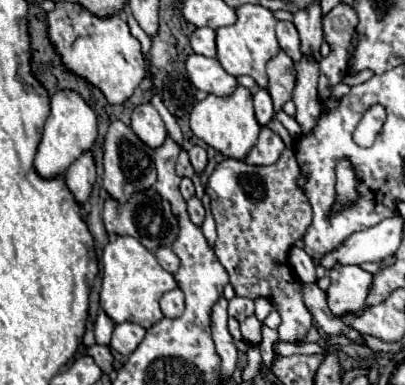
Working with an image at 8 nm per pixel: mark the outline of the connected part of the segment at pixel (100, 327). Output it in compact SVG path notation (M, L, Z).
M99 311L97 319L95 319L95 325L93 325L93 331L95 331L95 339L97 339L97 343L101 343L101 345L109 345L109 341L111 341L111 333L113 333L113 327L115 327L115 321L111 321L111 317L107 317L107 313Z

